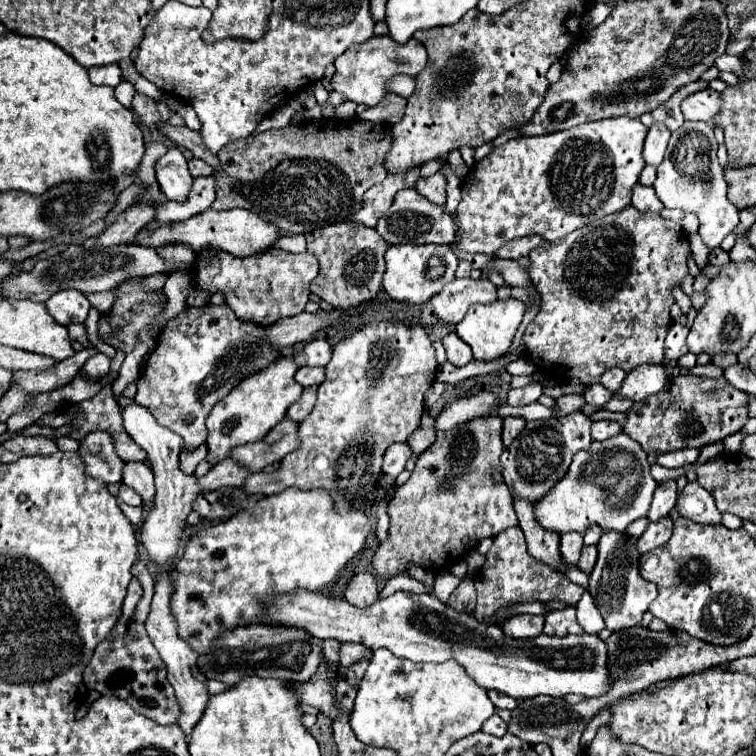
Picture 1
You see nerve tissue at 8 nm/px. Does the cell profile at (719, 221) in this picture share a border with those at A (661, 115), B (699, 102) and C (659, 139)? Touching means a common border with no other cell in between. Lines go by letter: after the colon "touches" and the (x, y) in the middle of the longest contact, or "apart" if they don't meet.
A: touches (679, 127)
B: touches (699, 120)
C: touches (665, 150)

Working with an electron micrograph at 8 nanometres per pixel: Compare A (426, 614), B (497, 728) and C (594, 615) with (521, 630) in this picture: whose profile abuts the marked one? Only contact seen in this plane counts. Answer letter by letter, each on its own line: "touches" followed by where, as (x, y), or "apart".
A: touches (517, 638)
B: apart
C: apart

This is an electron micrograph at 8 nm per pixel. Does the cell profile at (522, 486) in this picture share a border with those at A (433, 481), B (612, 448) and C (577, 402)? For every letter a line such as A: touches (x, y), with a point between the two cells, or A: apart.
A: touches (502, 476)
B: touches (564, 474)
C: touches (566, 414)

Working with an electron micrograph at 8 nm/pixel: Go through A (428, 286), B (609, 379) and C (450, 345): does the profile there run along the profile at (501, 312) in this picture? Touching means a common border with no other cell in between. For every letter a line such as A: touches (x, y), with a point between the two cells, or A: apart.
A: apart
B: apart
C: touches (465, 342)

